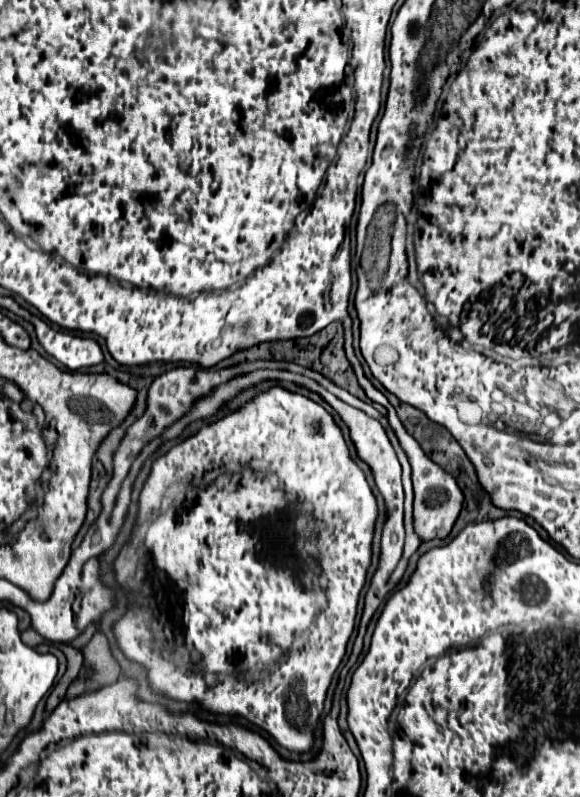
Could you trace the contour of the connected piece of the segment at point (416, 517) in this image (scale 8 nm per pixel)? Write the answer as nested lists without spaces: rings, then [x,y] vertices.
[[[401,436],[399,440],[401,448],[407,454],[407,460],[413,468],[413,492],[415,492],[415,502],[413,502],[413,528],[415,534],[423,540],[443,540],[449,536],[461,506],[463,506],[463,494],[457,488],[457,482],[453,480],[453,476],[449,476],[447,472],[441,472],[441,468],[437,468],[437,464],[433,464],[425,452],[421,452],[421,446],[413,440],[413,436]]]

